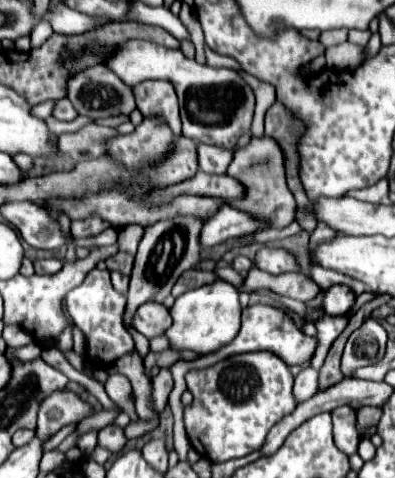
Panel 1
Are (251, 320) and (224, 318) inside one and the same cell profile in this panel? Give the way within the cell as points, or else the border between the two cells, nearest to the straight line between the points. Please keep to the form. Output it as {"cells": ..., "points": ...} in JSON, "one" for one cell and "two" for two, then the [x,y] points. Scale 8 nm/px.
{"cells":"two","points":[[198,356],[210,354],[234,340],[234,337],[237,336],[240,330],[242,309]]}

